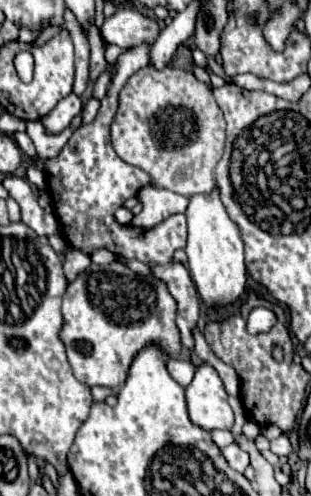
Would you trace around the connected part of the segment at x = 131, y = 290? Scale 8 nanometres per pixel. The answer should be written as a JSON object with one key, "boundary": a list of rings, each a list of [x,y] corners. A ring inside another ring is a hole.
{"boundary":[[[118,261],[110,265],[96,265],[90,263],[86,271],[82,271],[66,289],[64,303],[62,303],[62,315],[64,325],[58,333],[62,343],[66,345],[68,363],[72,365],[74,375],[78,381],[94,387],[110,387],[116,389],[126,381],[126,373],[130,367],[130,361],[134,359],[134,353],[138,353],[148,343],[158,345],[168,355],[176,355],[180,351],[180,333],[174,323],[176,319],[176,301],[170,297],[168,287],[164,281],[154,277],[138,277],[128,267],[120,265]]]}

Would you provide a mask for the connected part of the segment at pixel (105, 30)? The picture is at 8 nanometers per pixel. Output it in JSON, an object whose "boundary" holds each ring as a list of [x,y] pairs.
{"boundary":[[[118,9],[102,25],[102,37],[124,49],[138,47],[142,43],[152,45],[160,35],[158,19],[140,13],[138,9]]]}

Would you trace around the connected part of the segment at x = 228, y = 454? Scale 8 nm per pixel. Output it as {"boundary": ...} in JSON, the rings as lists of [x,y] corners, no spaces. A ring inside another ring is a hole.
{"boundary":[[[232,443],[232,445],[224,447],[224,449],[222,449],[222,455],[226,457],[228,465],[230,465],[232,469],[240,471],[240,473],[244,473],[244,469],[248,467],[248,453],[246,453],[246,451],[242,451],[236,443]]]}

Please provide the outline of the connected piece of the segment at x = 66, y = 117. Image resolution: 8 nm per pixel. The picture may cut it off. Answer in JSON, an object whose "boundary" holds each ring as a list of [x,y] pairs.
{"boundary":[[[70,93],[70,97],[64,97],[46,117],[40,119],[40,123],[44,125],[44,129],[52,135],[58,135],[62,133],[70,123],[72,119],[82,111],[82,105],[80,105],[80,97],[76,97],[74,93]]]}

